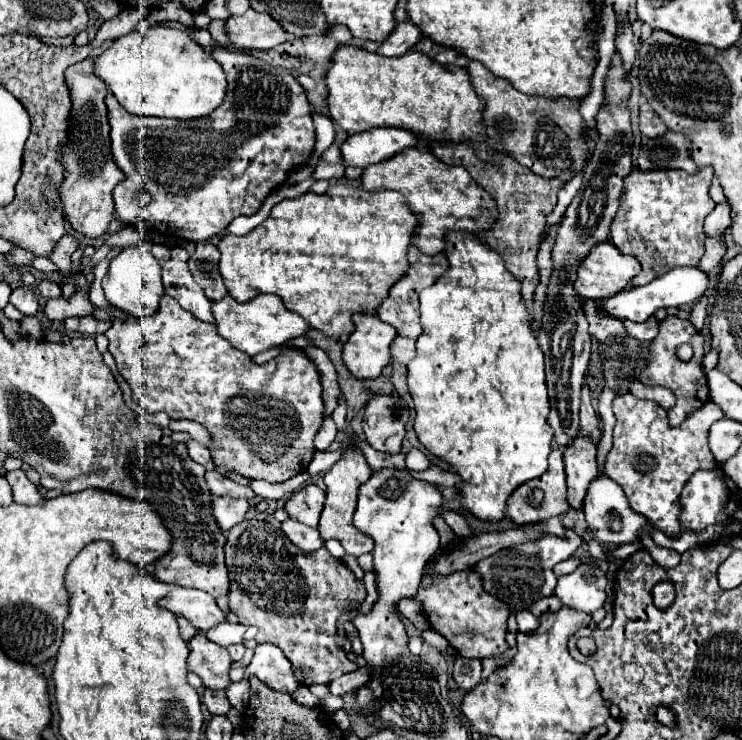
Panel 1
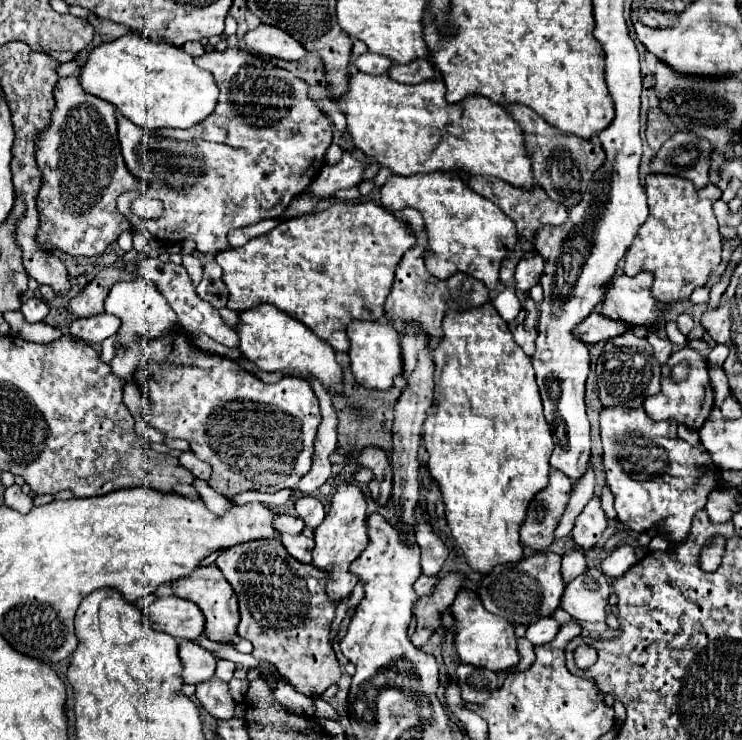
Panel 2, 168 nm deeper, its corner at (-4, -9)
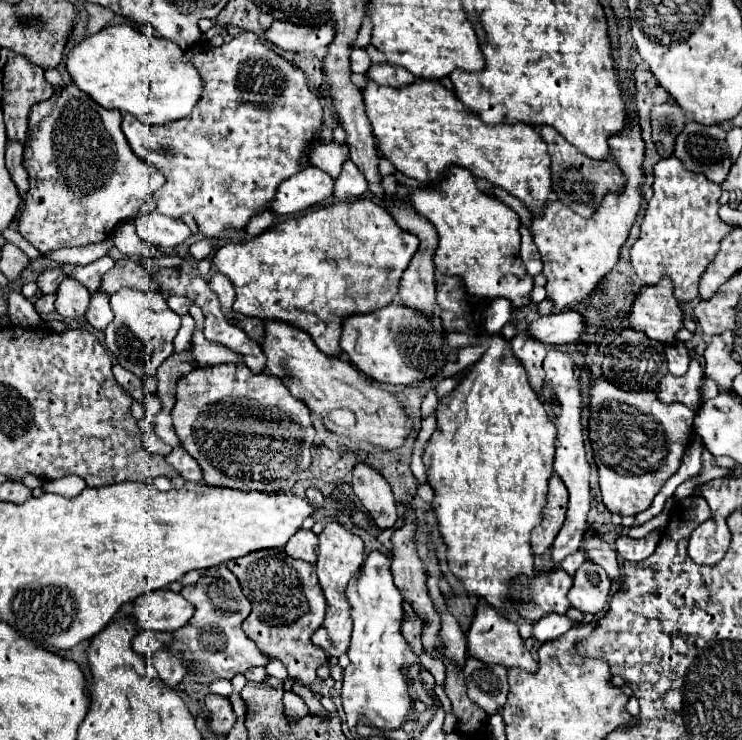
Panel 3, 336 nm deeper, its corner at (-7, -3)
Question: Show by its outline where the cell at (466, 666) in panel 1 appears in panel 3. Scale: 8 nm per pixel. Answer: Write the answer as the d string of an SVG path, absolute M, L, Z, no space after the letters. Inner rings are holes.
M467 658L463 668L467 694L487 714L495 714L507 698L507 668L499 664L485 664L477 658Z

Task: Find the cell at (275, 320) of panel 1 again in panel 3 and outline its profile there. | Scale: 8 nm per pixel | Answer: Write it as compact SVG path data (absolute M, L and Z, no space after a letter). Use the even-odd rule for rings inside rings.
M265 320L263 322L263 338L259 342L261 350L267 356L269 374L281 378L289 392L305 400L311 412L323 416L323 424L335 434L345 434L353 442L371 442L379 448L399 448L405 436L411 432L413 424L407 418L403 406L395 400L395 396L361 376L361 372L341 358L333 358L323 354L313 342L311 336L287 322L281 320ZM333 410L351 410L355 414L353 426L341 426L333 420Z

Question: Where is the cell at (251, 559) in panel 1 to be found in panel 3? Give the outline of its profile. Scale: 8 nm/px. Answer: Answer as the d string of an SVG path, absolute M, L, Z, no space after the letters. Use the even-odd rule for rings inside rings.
M271 548L229 560L225 566L239 578L241 590L253 606L243 622L243 632L265 656L281 660L293 680L299 680L305 686L313 684L317 680L317 668L329 664L327 652L311 642L313 632L323 624L327 608L313 564Z

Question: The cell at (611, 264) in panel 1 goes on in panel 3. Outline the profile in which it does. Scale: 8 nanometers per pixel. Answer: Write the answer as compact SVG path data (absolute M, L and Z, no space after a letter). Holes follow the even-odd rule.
M667 276L655 286L643 286L635 294L627 314L633 330L645 332L657 342L675 342L677 330L683 328L683 312Z

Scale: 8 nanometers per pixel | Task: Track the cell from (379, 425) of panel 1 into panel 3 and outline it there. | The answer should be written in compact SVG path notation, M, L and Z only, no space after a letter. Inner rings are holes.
M365 462L355 464L353 468L353 492L361 500L363 508L369 512L369 518L379 526L379 528L393 528L399 512L397 512L397 502L393 498L391 486L381 476L379 470L367 466Z

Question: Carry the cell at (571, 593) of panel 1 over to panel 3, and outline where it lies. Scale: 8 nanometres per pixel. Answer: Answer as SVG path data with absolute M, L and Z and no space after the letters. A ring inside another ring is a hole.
M587 560L573 576L573 586L567 594L573 608L583 614L597 614L603 610L611 592L611 578L601 566Z

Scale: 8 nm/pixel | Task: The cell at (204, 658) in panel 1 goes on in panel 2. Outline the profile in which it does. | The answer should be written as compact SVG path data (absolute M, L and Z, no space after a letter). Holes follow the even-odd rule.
M212 678L204 684L196 686L196 698L204 706L204 710L214 716L216 720L230 720L234 718L234 700L230 696L228 684L220 678Z

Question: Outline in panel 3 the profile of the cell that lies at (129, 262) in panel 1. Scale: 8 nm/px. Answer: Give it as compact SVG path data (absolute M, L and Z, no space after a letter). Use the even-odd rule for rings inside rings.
M121 288L111 296L115 320L105 328L105 344L117 362L139 378L155 376L157 368L173 354L173 338L181 326L181 316L175 314L163 294L151 294L135 288Z

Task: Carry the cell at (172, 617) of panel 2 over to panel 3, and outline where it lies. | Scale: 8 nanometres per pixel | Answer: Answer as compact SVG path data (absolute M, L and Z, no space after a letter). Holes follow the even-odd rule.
M149 590L135 600L133 618L145 630L175 632L193 618L195 606L189 604L179 592Z

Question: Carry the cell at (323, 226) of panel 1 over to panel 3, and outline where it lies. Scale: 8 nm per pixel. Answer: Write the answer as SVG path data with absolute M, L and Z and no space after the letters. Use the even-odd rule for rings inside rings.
M361 198L281 220L243 244L225 244L215 252L213 264L219 272L229 276L235 286L235 312L289 322L305 330L321 352L339 356L343 320L353 314L367 314L389 306L399 290L401 274L409 266L417 246L419 242L415 234L399 228L395 218L383 206L371 198Z

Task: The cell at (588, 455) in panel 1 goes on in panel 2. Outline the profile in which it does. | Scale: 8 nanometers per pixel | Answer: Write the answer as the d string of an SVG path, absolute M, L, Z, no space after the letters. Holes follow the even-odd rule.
M592 498L576 520L576 526L572 530L572 540L578 548L592 550L600 542L606 526L608 526L608 520L604 516L600 500Z

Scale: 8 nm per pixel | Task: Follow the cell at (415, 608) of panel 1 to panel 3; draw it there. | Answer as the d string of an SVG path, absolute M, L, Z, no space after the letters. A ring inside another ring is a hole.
M419 616L407 618L407 620L405 620L405 626L403 626L405 640L409 642L409 646L413 646L413 652L415 652L415 654L421 654L421 650L423 650L423 644L421 644L423 628L425 628L425 622L423 622Z

